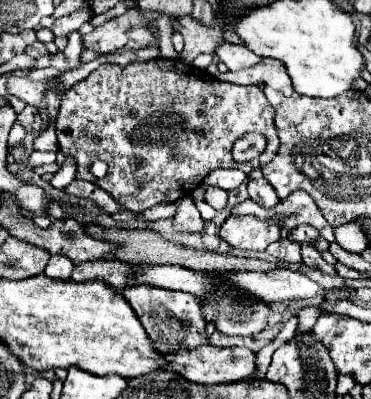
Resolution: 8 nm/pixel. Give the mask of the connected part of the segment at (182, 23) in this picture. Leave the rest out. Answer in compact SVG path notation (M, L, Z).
M180 17L174 21L174 31L178 31L184 37L184 49L180 53L180 60L186 65L192 65L192 61L200 53L212 53L216 45L222 45L222 29L218 21L214 21L212 27L204 27L202 23L194 21L192 17Z

